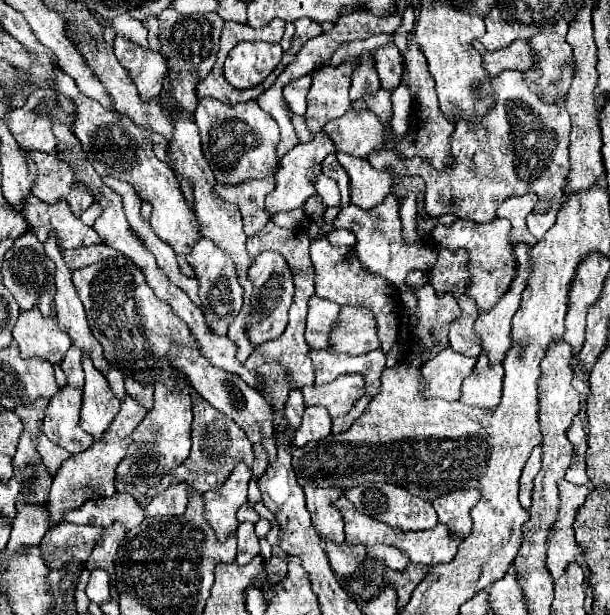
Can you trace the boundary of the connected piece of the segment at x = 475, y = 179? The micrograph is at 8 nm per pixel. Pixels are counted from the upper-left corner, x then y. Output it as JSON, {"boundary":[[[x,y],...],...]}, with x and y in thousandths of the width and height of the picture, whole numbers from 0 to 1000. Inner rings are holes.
{"boundary":[[[830,114],[816,124],[807,127],[810,153],[813,153],[813,169],[803,179],[803,185],[787,198],[787,202],[767,202],[767,198],[751,198],[748,211],[738,221],[738,237],[741,237],[741,263],[728,276],[715,276],[705,270],[702,260],[679,254],[675,260],[659,260],[646,244],[623,244],[620,250],[607,250],[607,267],[620,270],[639,270],[646,283],[656,286],[689,286],[698,296],[695,309],[695,332],[698,332],[698,348],[708,354],[721,354],[728,348],[741,348],[757,358],[774,358],[784,364],[807,361],[813,354],[816,335],[836,322],[836,319],[856,319],[866,312],[875,312],[882,322],[908,322],[908,335],[895,348],[869,348],[866,351],[866,374],[872,384],[882,390],[895,380],[895,374],[908,364],[918,322],[921,322],[921,302],[928,296],[931,283],[931,221],[934,221],[934,189],[925,172],[902,172],[892,169],[862,137],[852,117]]]}

